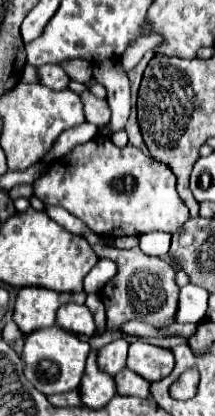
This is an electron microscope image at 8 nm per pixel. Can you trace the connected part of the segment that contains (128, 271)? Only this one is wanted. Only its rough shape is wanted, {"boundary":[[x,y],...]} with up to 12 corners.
{"boundary":[[91,246],[117,264],[99,296],[107,328],[167,326],[179,286],[169,262],[139,248]]}

